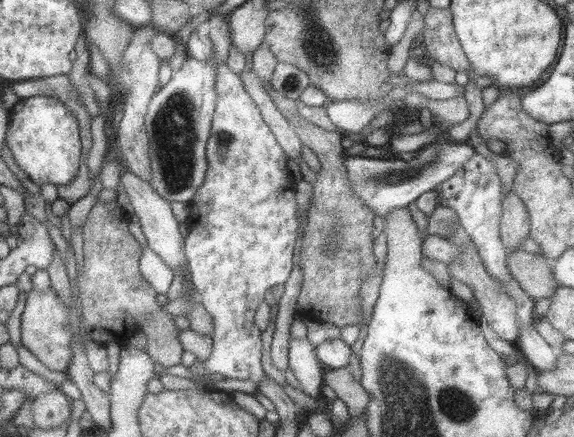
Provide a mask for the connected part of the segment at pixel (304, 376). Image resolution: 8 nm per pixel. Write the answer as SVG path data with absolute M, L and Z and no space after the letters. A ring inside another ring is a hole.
M308 338L290 339L290 368L297 376L297 381L301 384L302 391L314 398L322 395L324 370L318 363L318 355L314 346Z

